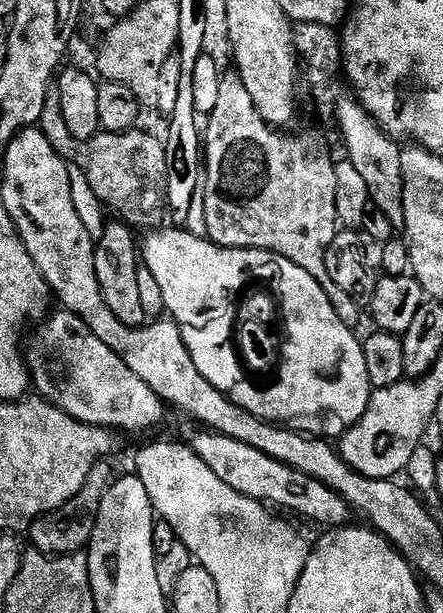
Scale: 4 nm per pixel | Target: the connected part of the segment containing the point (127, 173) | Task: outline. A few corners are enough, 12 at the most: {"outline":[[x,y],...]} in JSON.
{"outline":[[60,89],[38,127],[80,167],[105,209],[136,230],[161,227],[166,150],[159,135],[101,131],[75,140]]}

